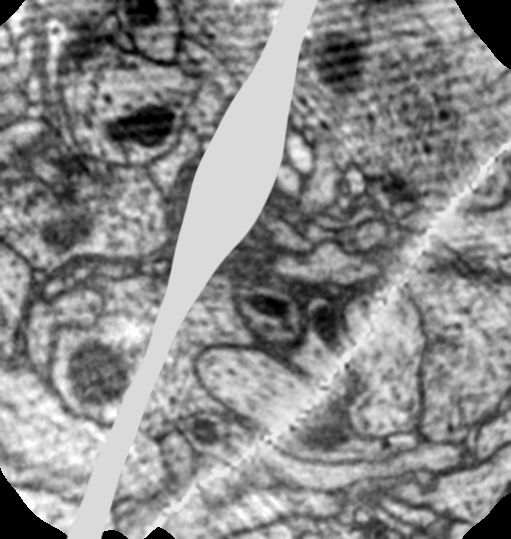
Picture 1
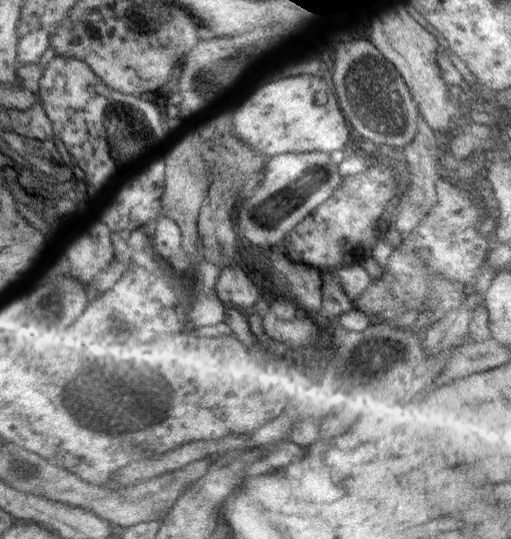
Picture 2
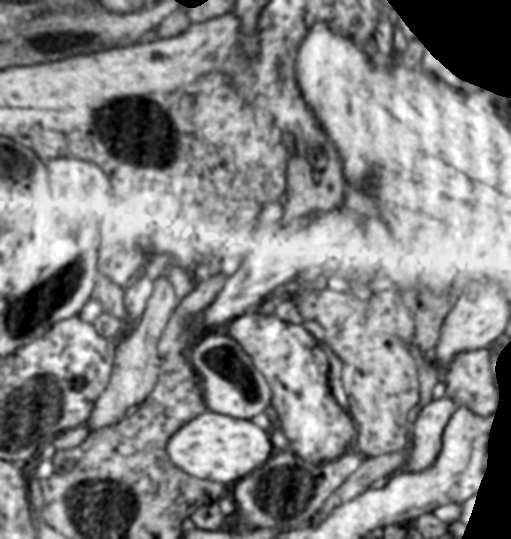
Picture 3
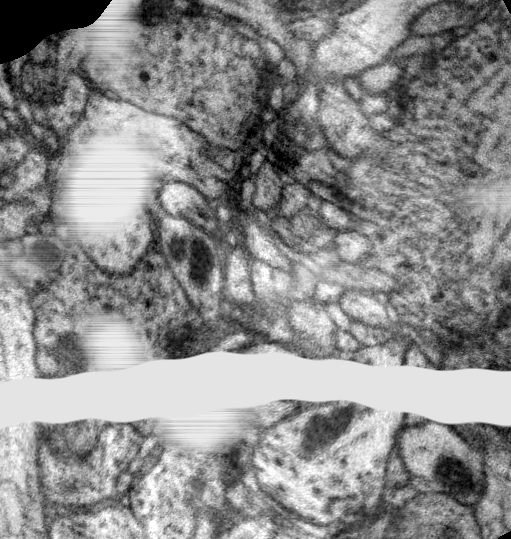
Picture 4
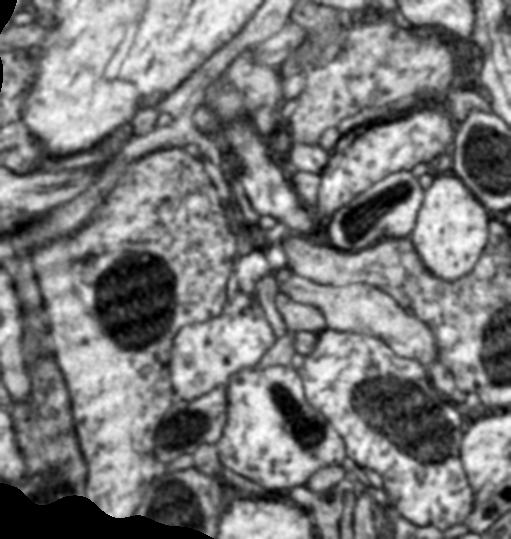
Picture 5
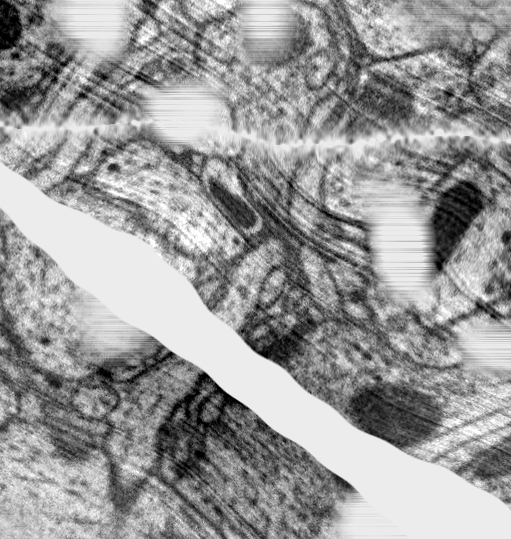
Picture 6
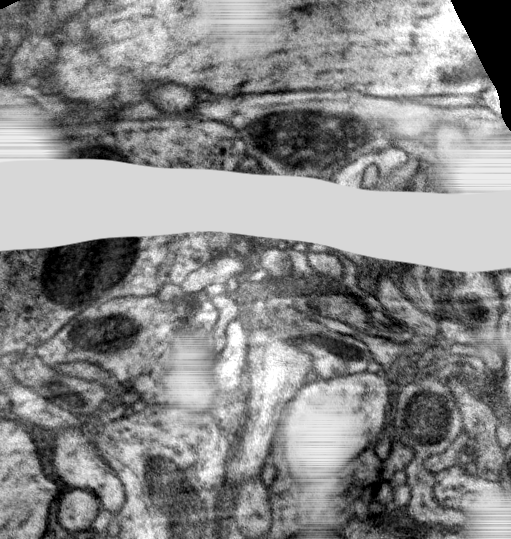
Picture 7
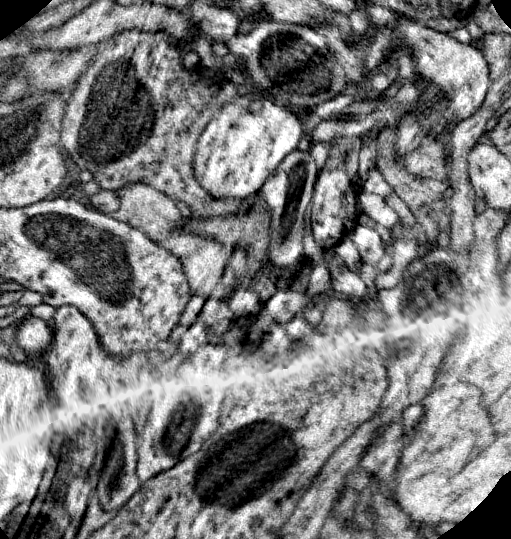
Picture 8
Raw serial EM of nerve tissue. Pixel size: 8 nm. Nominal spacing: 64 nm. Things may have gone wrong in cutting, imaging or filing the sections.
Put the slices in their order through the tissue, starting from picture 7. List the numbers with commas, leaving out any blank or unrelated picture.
7, 8, 2, 5, 3, 6, 1, 4

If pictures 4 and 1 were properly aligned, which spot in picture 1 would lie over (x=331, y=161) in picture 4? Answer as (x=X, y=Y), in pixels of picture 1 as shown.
(x=422, y=208)

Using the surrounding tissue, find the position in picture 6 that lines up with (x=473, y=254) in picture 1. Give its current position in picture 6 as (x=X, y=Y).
(x=138, y=379)

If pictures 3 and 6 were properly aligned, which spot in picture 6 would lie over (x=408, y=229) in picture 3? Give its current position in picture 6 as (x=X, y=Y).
(x=85, y=442)

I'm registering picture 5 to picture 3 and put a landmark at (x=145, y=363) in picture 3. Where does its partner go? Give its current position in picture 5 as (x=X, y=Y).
(x=353, y=297)

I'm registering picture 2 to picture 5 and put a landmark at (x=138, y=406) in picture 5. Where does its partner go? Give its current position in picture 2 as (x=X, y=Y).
(x=15, y=368)

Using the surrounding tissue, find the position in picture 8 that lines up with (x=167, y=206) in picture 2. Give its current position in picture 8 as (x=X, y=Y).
(x=197, y=294)

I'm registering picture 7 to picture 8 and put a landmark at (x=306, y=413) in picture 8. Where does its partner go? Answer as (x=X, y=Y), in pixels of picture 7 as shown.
(x=155, y=161)

